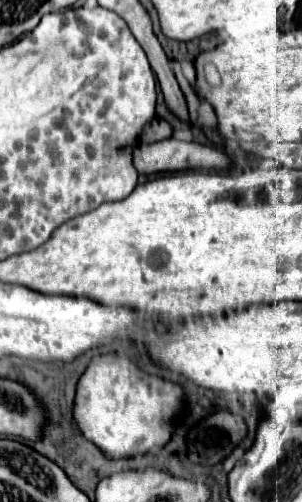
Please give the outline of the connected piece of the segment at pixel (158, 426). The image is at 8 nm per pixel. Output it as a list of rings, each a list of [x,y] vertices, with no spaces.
[[[98,355],[98,357],[94,357],[92,361],[90,361],[90,365],[88,365],[88,369],[86,369],[86,373],[80,377],[80,381],[78,381],[78,387],[76,387],[76,399],[74,399],[74,421],[76,421],[76,425],[78,425],[78,429],[80,429],[80,433],[82,433],[82,437],[84,439],[88,439],[90,443],[94,443],[108,459],[112,459],[112,461],[118,461],[118,459],[126,459],[126,457],[138,457],[138,455],[146,455],[146,453],[150,453],[150,449],[154,447],[156,449],[156,443],[158,441],[168,441],[170,439],[170,433],[172,433],[172,425],[170,425],[170,421],[172,421],[172,417],[180,411],[180,405],[182,405],[182,397],[184,397],[184,393],[182,393],[182,389],[178,387],[178,385],[174,385],[174,383],[170,383],[170,381],[164,381],[164,379],[160,379],[160,377],[154,377],[154,375],[146,375],[146,373],[142,373],[128,357],[122,357],[122,355]]]

